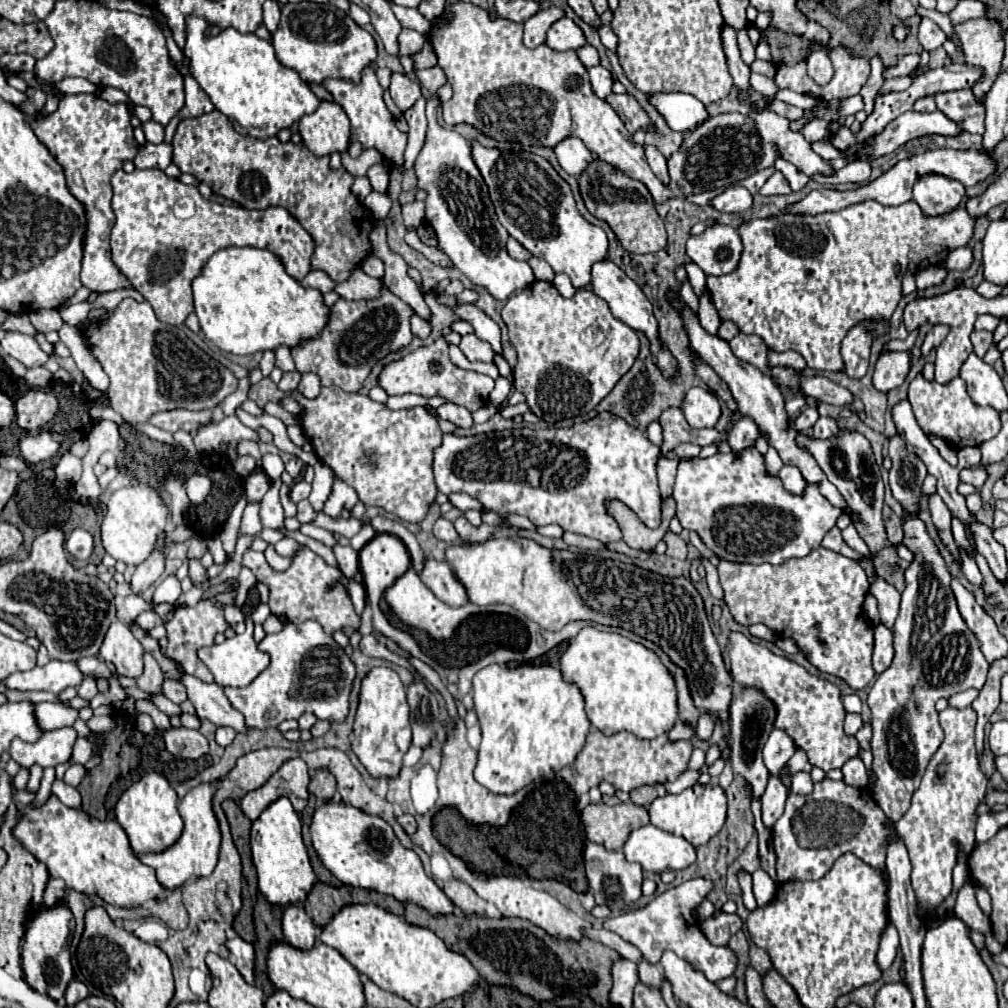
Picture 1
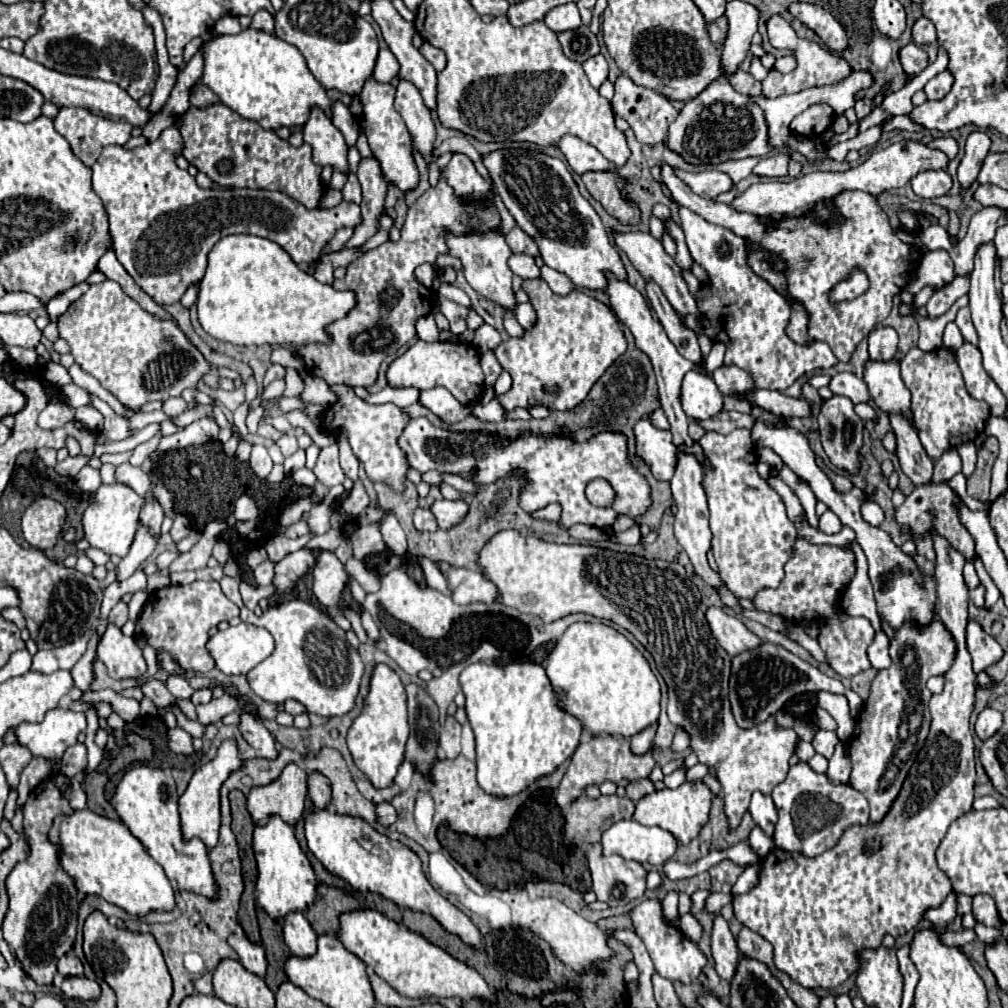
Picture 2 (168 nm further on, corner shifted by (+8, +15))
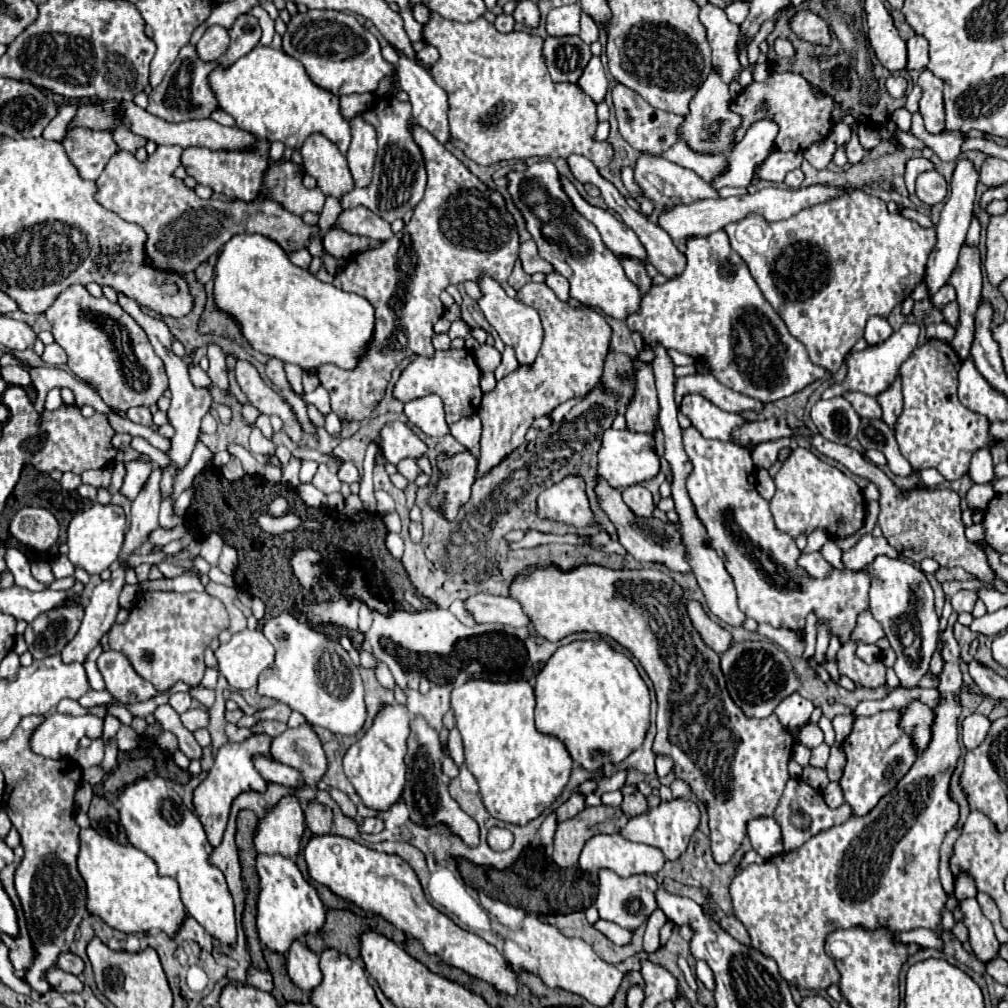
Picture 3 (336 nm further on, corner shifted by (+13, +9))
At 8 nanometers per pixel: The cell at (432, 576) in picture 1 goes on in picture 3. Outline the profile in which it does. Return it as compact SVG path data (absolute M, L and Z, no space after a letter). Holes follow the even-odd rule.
M477 594L465 602L465 608L473 612L477 622L499 622L499 624L509 624L513 628L531 624L529 616L523 612L521 604L513 598Z

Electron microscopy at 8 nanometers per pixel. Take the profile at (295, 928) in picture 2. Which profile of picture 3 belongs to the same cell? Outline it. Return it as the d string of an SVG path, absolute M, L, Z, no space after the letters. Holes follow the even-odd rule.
M293 942L291 946L287 954L287 970L295 986L307 994L311 994L323 980L319 956L313 954L309 948L305 948L301 942Z

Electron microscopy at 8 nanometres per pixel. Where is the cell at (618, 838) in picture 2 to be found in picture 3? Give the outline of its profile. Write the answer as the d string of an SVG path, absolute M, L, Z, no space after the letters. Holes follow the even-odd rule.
M599 834L587 840L583 846L581 858L579 858L579 868L583 872L599 872L603 868L613 870L619 876L633 876L633 874L657 874L665 864L665 858L661 850L637 842L629 842L621 838L621 834Z

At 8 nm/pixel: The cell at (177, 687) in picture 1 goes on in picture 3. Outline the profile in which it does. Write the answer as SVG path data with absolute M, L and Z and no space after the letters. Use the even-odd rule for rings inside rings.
M187 692L173 694L173 696L169 698L169 704L173 706L173 710L175 710L177 714L183 714L183 712L187 712L187 710L191 708L191 696L189 696Z

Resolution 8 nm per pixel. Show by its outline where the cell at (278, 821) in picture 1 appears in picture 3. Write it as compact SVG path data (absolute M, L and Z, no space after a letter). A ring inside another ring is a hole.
M273 854L257 856L257 872L261 880L261 894L257 902L257 928L265 948L277 954L285 954L291 944L305 934L317 934L325 924L327 908L323 906L317 890L303 878L293 860Z

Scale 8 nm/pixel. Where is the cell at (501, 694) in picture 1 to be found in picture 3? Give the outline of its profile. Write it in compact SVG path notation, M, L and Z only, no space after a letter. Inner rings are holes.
M469 680L451 692L451 708L463 736L465 766L475 776L489 814L525 826L551 808L569 782L573 760L561 740L535 730L533 686L525 680L507 684Z

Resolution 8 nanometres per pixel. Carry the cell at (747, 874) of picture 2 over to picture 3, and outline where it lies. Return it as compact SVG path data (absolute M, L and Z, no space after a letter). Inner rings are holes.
M697 962L695 972L697 972L697 978L705 984L705 988L709 988L709 990L713 990L713 988L715 988L715 982L713 982L713 972L709 970L709 966L705 966L705 962Z

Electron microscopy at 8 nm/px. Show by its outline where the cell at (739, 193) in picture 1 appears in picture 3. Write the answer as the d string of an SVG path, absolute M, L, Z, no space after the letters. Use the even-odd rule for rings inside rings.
M641 152L641 156L637 158L637 164L633 168L633 174L635 174L635 182L643 190L643 196L653 200L657 206L675 206L675 204L689 204L689 202L703 200L703 198L717 198L717 190L713 190L713 186L709 186L709 182L701 180L695 172L681 168L661 156Z

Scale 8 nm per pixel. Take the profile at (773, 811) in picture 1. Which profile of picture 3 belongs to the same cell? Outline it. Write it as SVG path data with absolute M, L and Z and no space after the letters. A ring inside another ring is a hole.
M757 818L749 822L747 830L749 830L749 840L753 850L761 854L765 860L783 852L781 830L773 818Z

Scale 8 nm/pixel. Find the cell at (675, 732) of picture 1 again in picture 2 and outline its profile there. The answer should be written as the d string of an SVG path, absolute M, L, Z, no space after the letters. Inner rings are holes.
M658 724L648 726L646 730L642 730L642 732L638 732L638 734L634 734L634 736L630 738L630 742L632 742L632 752L634 752L634 754L648 752L648 748L650 748L654 736L656 736L656 728L658 728Z

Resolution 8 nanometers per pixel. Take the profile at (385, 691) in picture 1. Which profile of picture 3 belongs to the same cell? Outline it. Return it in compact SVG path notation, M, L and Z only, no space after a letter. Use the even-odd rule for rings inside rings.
M401 704L385 706L373 726L365 732L365 736L355 742L345 758L343 758L343 770L349 782L353 784L355 792L359 794L361 802L367 808L373 810L389 810L393 804L401 800L403 788L405 788L405 752L407 752L407 736L409 736L409 710Z

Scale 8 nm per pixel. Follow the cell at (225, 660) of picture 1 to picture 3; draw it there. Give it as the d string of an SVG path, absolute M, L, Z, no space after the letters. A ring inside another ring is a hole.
M243 630L233 634L231 642L215 652L219 672L235 690L257 686L261 672L273 666L275 648L261 630Z

